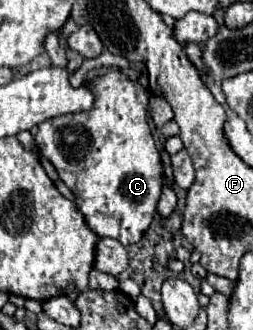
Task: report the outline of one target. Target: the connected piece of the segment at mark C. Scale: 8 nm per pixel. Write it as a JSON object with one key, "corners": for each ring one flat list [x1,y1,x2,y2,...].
{"corners":[[114,69,86,81,96,101,92,109,40,123,36,145,72,191,78,211,98,237,112,237,124,247,138,243,150,227,164,185,164,167,146,117,150,91]]}

